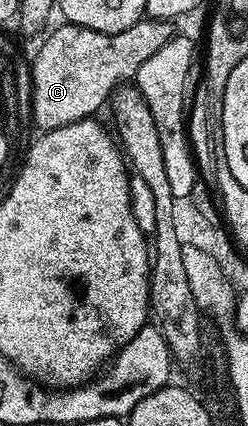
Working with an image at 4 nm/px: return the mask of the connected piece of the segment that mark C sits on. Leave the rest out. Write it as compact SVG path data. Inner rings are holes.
M150 18L113 33L66 22L60 25L44 40L35 60L30 61L31 120L43 132L94 117L112 93L124 82L134 81L139 67L175 35L172 21Z

